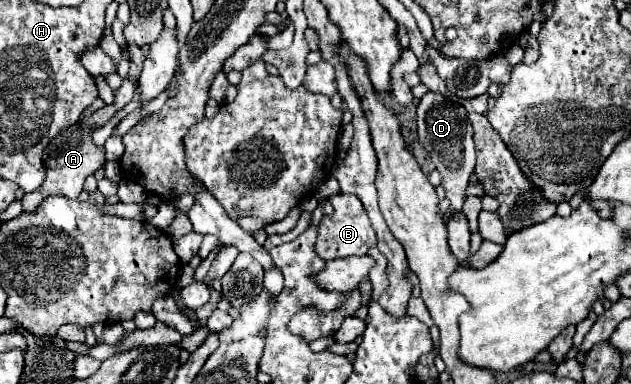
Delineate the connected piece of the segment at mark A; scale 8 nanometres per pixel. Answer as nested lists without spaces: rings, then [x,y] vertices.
[[[80,123],[64,129],[56,139],[50,141],[50,145],[46,149],[46,155],[44,155],[44,161],[46,161],[46,167],[48,167],[46,179],[44,179],[44,183],[42,183],[42,187],[38,191],[34,191],[32,195],[24,195],[22,197],[22,209],[24,209],[24,213],[36,213],[36,209],[40,207],[40,203],[46,197],[50,197],[50,195],[64,195],[64,197],[70,197],[70,199],[78,199],[86,177],[94,175],[106,163],[104,149],[98,149],[94,145],[92,131],[82,129]]]

